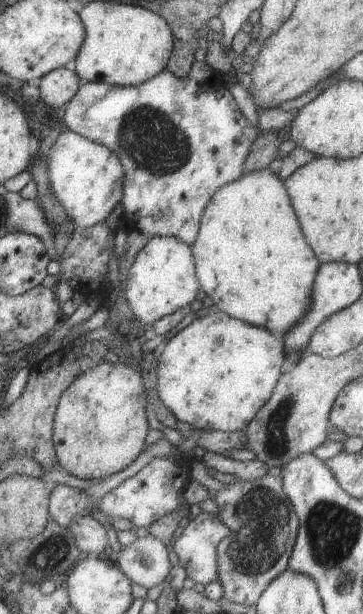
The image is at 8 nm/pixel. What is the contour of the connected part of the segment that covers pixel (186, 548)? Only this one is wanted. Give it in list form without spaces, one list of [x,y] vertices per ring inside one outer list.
[[[205,511],[184,521],[180,537],[171,546],[186,576],[194,583],[207,585],[217,581],[215,547],[227,534],[227,527],[220,523],[218,517]]]

